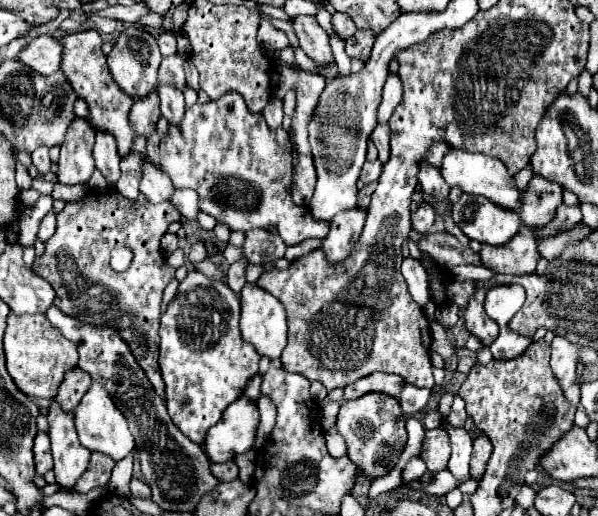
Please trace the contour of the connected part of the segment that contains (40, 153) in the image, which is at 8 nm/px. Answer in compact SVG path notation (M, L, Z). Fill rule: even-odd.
M37 147L37 149L31 153L31 161L33 161L33 165L37 167L37 173L39 173L39 175L47 175L47 173L49 173L51 161L49 161L49 149L47 149L47 147Z

